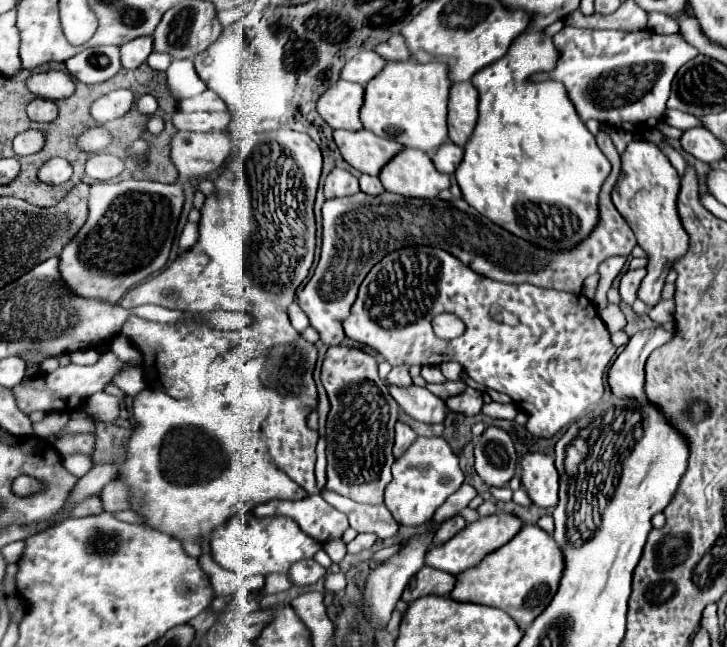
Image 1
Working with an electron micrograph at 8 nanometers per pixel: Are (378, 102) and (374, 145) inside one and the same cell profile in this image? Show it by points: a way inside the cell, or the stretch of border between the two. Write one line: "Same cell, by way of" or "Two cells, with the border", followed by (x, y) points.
Two cells, with the border (363, 129), (373, 132), (374, 134), (376, 134), (376, 136), (381, 136), (382, 138), (393, 140), (394, 142), (403, 145), (403, 147)

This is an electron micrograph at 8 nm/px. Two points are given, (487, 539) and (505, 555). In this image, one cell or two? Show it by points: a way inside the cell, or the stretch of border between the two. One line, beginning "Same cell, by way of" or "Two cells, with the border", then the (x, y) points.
Two cells, with the border (464, 572), (464, 570), (479, 564), (482, 558), (490, 554), (490, 552), (494, 552), (500, 546), (507, 544), (514, 536), (518, 535), (523, 525)

